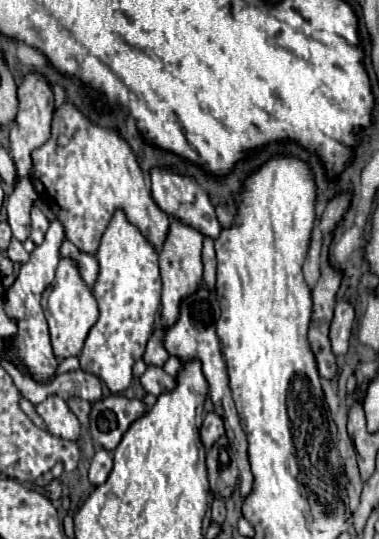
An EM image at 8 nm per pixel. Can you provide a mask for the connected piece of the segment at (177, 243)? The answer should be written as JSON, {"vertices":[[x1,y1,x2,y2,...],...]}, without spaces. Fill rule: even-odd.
{"vertices":[[171,218,171,226,167,232,167,238,159,250,159,266,161,266,161,278,163,278,163,300,161,300,161,316,159,316,159,324,153,332,153,336,147,342,147,350,143,354,145,364,153,364,153,366,163,366,165,360,169,358,169,354,165,352,163,344,161,344,161,332,165,326,173,324,177,320,177,304,181,302,181,298,189,296,189,292,195,292,199,288,201,276,203,276,203,264,201,264,201,244,203,244,203,234,177,220]]}

